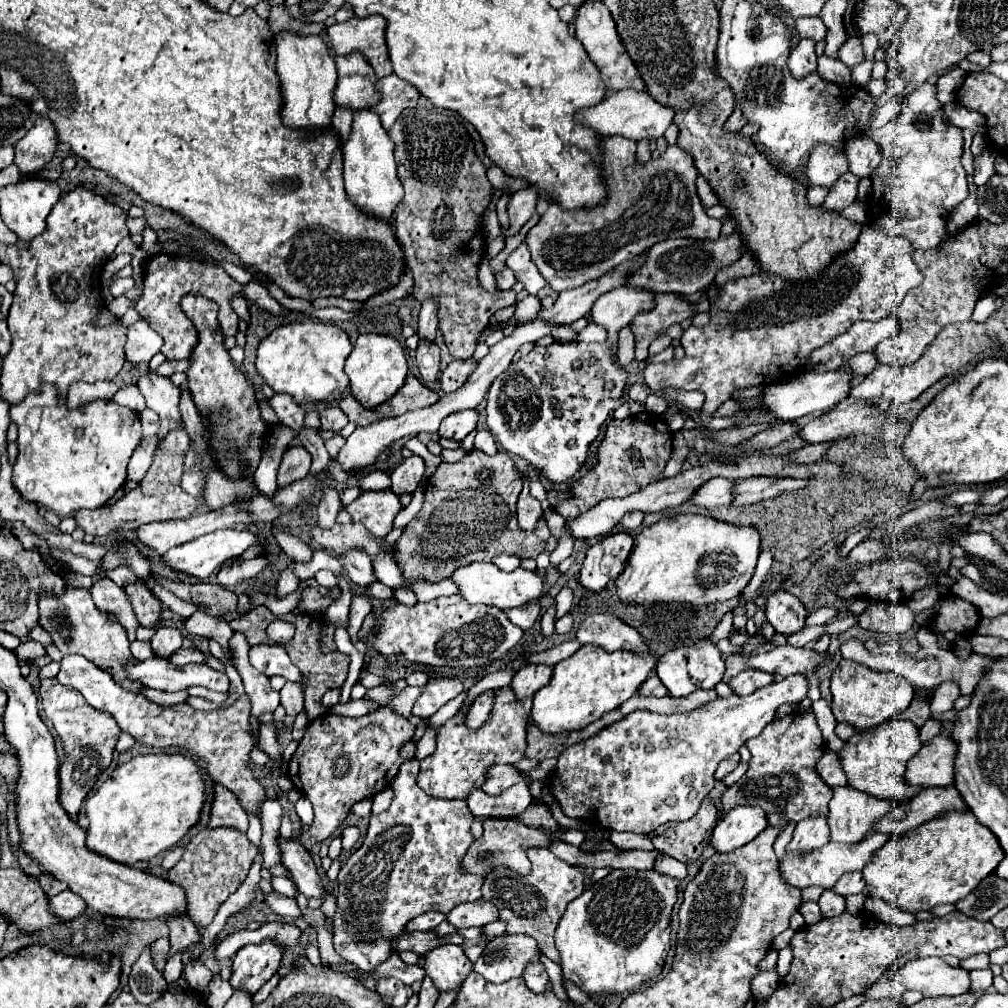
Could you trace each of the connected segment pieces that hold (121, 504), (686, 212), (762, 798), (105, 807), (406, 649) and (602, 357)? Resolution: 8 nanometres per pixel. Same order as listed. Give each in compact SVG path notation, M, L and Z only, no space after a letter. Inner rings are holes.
M178 428L172 430L164 442L160 444L162 454L154 458L148 474L144 476L144 480L138 484L138 488L130 490L126 496L122 496L114 506L102 506L96 510L80 510L76 512L76 524L92 536L106 536L106 534L114 534L114 532L128 532L128 530L136 530L142 524L150 524L156 520L174 520L174 518L188 518L190 514L196 512L198 508L198 500L190 494L186 494L180 488L180 476L184 472L184 460L188 454L188 444L190 438L186 434L186 430Z
M622 136L602 140L602 174L604 184L610 188L610 200L598 208L576 212L564 212L552 202L540 222L528 232L526 242L532 262L556 292L600 278L660 240L678 236L716 240L720 236L722 222L710 218L698 198L698 170L690 152L670 146L646 164L638 164L634 154L634 140Z
M792 712L784 718L774 718L760 736L746 742L752 752L748 772L722 794L724 812L740 804L754 804L764 808L768 824L784 830L790 822L800 822L808 816L828 816L828 802L832 788L828 788L816 774L816 762L824 754L824 738L814 714Z
M180 752L136 756L116 766L86 802L86 816L90 818L86 832L88 848L128 866L174 848L200 820L206 802L206 782L202 776L204 772L196 760Z
M442 596L426 604L392 604L378 616L374 648L382 656L404 656L408 662L434 668L476 668L490 664L514 648L522 630L514 626L500 608L468 604L462 596Z
M554 342L546 348L536 346L528 356L510 364L510 368L498 376L488 390L488 428L496 442L506 452L522 456L532 468L544 474L548 482L562 484L572 480L586 464L590 444L600 434L600 428L608 420L610 412L620 406L620 398L628 386L628 372L618 364L616 352L618 344L610 342Z

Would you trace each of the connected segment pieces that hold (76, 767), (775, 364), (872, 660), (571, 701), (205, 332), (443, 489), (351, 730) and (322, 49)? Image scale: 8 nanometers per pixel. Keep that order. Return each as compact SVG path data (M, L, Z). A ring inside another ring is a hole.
M55 678L42 680L38 689L40 706L46 718L54 724L58 736L62 738L66 758L58 768L60 776L60 804L70 818L78 816L82 800L88 796L100 774L110 766L112 752L120 734L116 720L96 708L88 708L86 700L74 688L68 688L57 682Z
M864 226L854 248L836 256L836 260L814 280L790 282L782 276L758 272L748 278L736 278L718 286L718 298L710 304L710 322L706 326L690 326L684 330L680 344L684 346L684 358L668 364L647 363L644 368L645 384L650 390L674 388L674 390L700 390L706 394L706 402L700 414L702 422L710 422L712 412L744 388L766 386L798 376L806 370L810 356L816 348L828 344L842 332L846 332L858 320L880 320L902 304L908 290L922 282L922 274L912 258L914 248L910 240L902 236L890 236L874 226Z
M924 626L920 628L920 650L914 652L914 654L906 654L896 642L892 644L884 644L884 646L878 646L876 652L868 652L864 648L862 642L846 642L842 644L840 648L842 656L848 658L848 660L854 660L854 662L860 662L868 668L874 668L874 670L888 670L888 672L896 672L900 676L904 676L914 688L926 688L926 690L932 690L936 686L940 686L942 682L946 680L956 680L960 684L960 692L962 694L972 694L978 680L982 678L984 670L994 662L992 658L988 656L982 656L982 654L972 654L970 660L960 660L958 656L954 656L952 652L944 650L944 648L938 648L938 642L936 642L936 636L934 636L934 630ZM924 636L924 638L922 638Z
M586 644L576 654L558 662L556 666L534 664L520 668L512 680L512 690L516 696L520 696L520 700L526 696L534 696L530 716L542 732L556 734L556 732L580 730L590 722L598 720L602 714L618 708L622 702L632 698L644 684L644 680L650 676L654 666L656 656L652 652L648 652L646 656L634 654L630 650L606 652L600 646Z
M186 294L180 300L180 306L182 306L182 312L196 326L200 336L198 344L194 346L194 352L190 354L190 368L186 370L188 388L192 392L196 406L200 408L200 412L208 414L208 420L212 424L214 440L210 440L210 444L218 454L220 470L230 478L240 478L244 466L248 466L250 472L254 472L260 462L260 454L262 454L260 438L266 432L266 422L260 416L258 400L252 384L234 366L228 350L224 348L224 334L220 332L220 324L216 318L218 304L204 296Z
M472 450L456 464L442 462L436 474L426 484L426 498L424 506L418 516L408 524L400 540L396 542L396 562L408 580L426 580L426 582L440 582L454 572L454 568L472 564L472 562L492 562L496 554L512 554L518 558L536 558L540 552L552 552L556 548L556 538L548 538L542 542L532 532L522 532L516 524L516 500L522 490L522 474L516 470L512 458L506 452L498 452L494 456L486 456L480 450ZM480 466L488 466L494 472L494 480L480 482L474 472Z
M382 706L380 710L362 718L324 714L324 720L318 716L308 724L304 738L288 762L288 778L292 780L294 788L312 802L314 808L314 822L310 826L300 824L298 840L304 848L326 840L344 822L354 802L372 798L392 784L402 766L400 748L412 740L414 732L416 726L388 706ZM342 754L348 756L348 770L344 776L336 776L334 760Z
M282 32L276 36L276 72L282 82L284 108L282 122L290 128L328 128L330 116L336 108L332 96L336 86L336 64L322 36L298 36Z

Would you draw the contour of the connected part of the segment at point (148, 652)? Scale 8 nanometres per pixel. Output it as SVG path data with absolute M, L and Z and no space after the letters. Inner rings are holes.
M132 642L130 644L130 652L132 652L132 656L136 658L136 660L148 660L148 658L152 658L154 654L152 654L152 648L150 648L150 642Z

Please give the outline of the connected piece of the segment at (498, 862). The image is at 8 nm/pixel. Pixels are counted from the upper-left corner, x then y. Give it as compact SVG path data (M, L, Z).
M484 820L484 834L474 840L472 848L468 850L468 854L462 858L462 870L468 874L476 874L476 876L486 876L490 874L496 866L506 866L516 870L518 874L526 876L530 872L530 860L526 858L526 850L532 846L540 846L540 848L548 848L548 834L544 830L536 830L536 828L528 828L522 822L516 820Z

